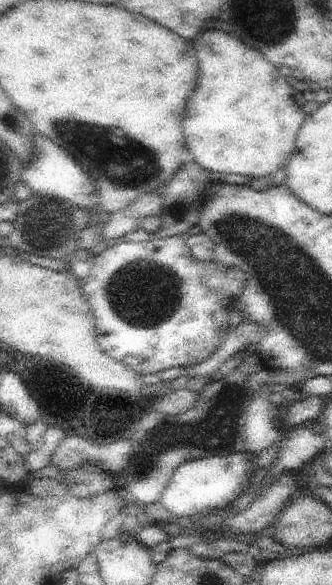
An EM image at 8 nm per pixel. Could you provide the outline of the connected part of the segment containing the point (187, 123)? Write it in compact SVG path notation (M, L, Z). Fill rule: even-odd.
M202 30L194 42L194 54L198 60L200 78L194 96L188 98L182 122L184 144L192 152L194 162L212 174L236 174L250 180L272 176L280 168L288 166L296 150L296 134L308 118L304 108L294 100L298 92L286 84L286 78L282 78L266 58L262 58L250 46L242 44L232 34Z

